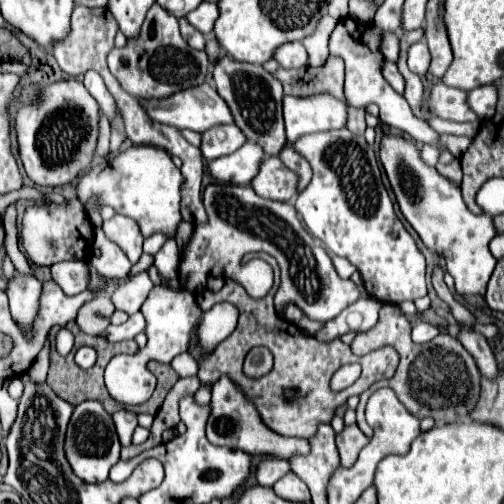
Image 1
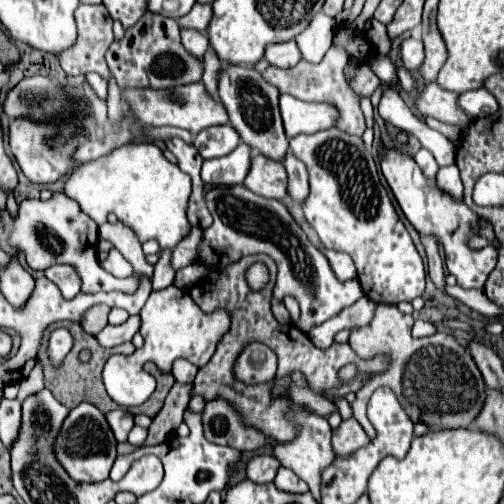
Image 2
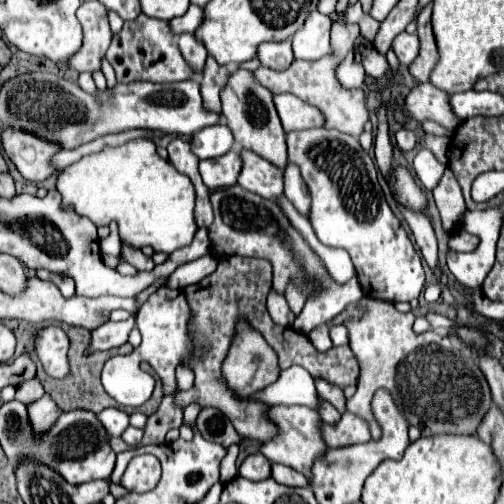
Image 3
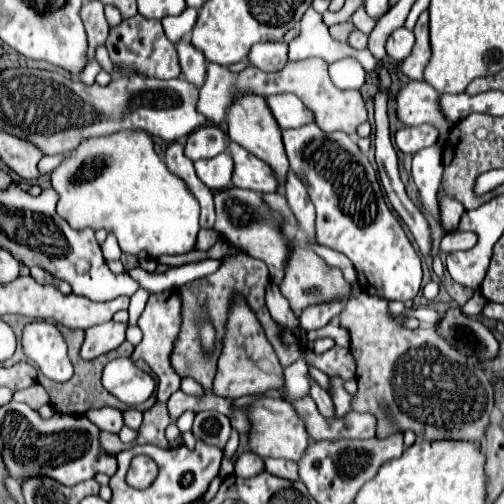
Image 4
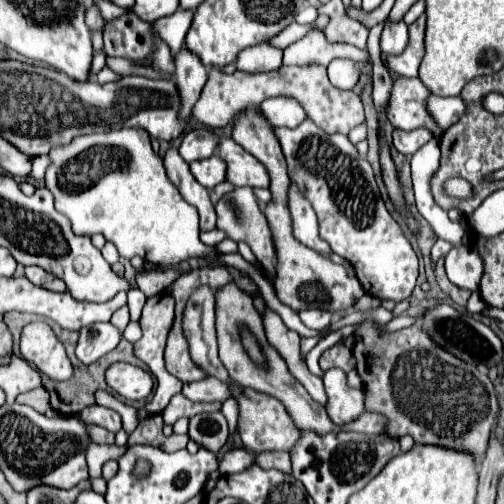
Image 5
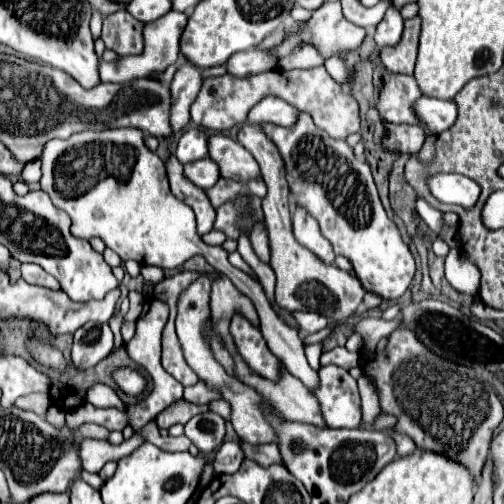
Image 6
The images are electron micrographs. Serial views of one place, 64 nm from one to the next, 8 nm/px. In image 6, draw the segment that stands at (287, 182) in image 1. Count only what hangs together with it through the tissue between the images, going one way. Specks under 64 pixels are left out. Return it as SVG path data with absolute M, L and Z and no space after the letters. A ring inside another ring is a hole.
M208 136L208 158L212 158L218 164L222 178L232 178L240 184L246 184L250 178L260 176L258 162L242 148L240 142L228 136Z

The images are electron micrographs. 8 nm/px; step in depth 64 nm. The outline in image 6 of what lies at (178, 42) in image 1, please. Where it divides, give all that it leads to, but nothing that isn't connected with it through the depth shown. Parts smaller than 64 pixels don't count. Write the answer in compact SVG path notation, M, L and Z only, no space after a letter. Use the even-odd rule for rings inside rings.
M118 10L104 18L102 40L106 48L120 56L130 56L142 52L142 28L144 24L132 18L126 10Z

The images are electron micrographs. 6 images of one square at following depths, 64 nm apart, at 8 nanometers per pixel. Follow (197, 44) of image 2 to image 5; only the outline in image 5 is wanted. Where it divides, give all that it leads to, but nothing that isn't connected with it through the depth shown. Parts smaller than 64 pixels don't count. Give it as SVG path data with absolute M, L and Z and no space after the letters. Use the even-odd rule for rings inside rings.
M182 48L176 56L176 72L174 72L174 82L180 92L180 118L188 120L192 106L196 104L204 84L206 84L206 68L200 64L200 60Z

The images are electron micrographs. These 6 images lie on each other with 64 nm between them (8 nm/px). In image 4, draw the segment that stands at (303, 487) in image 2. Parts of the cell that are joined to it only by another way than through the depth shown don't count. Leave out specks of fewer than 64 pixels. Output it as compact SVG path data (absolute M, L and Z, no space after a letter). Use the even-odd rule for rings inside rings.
M264 458L264 468L266 472L272 472L280 478L286 480L298 480L298 470L296 470L296 462L290 460L276 460L276 458Z

